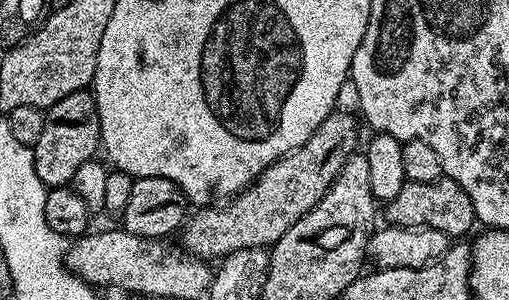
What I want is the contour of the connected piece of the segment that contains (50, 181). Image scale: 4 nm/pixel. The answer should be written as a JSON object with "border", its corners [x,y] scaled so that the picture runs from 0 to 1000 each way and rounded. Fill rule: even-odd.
{"border":[[[175,303],[143,307],[134,327],[118,327],[102,357],[88,363],[86,437],[79,473],[63,483],[67,550],[79,607],[92,630],[118,627],[139,610],[149,567],[194,517],[200,473],[193,357]]]}

